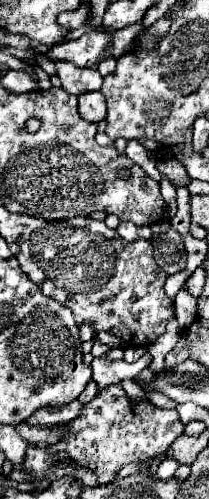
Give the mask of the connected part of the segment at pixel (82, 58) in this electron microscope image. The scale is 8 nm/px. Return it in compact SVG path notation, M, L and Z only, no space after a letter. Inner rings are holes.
M91 30L77 40L51 46L49 58L69 60L81 68L93 68L103 60L103 54L111 48L111 34L103 30Z

